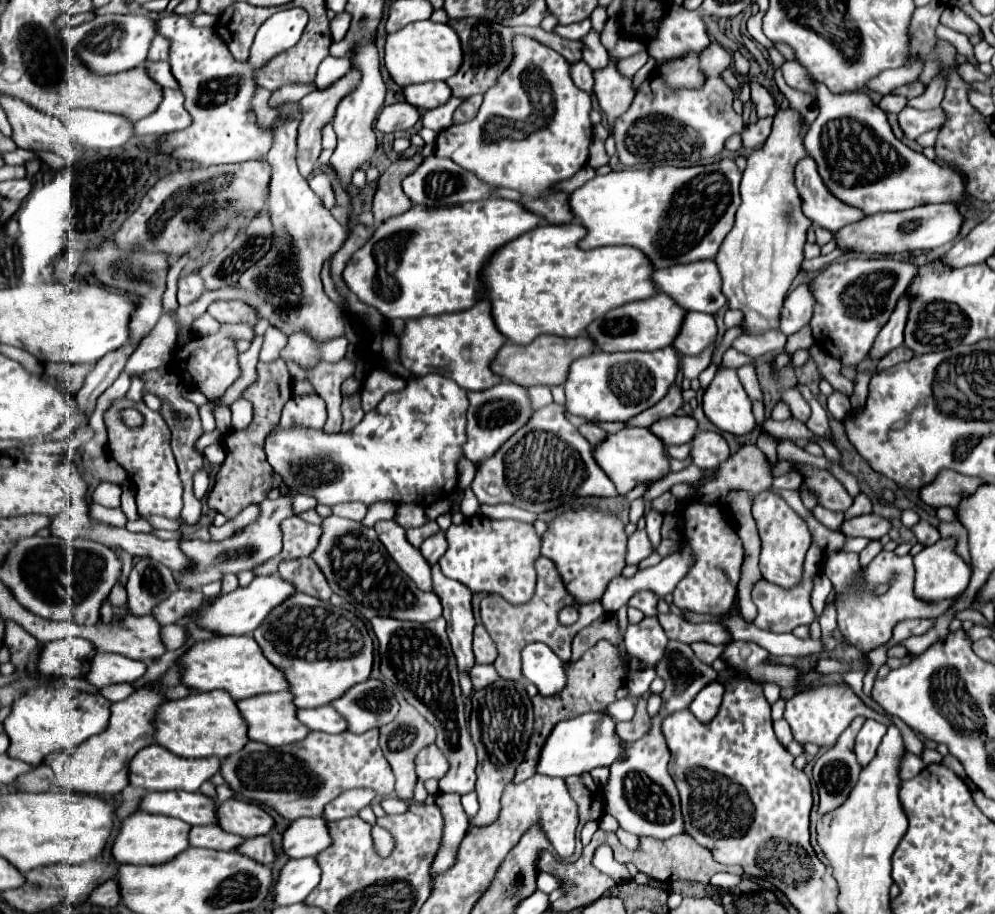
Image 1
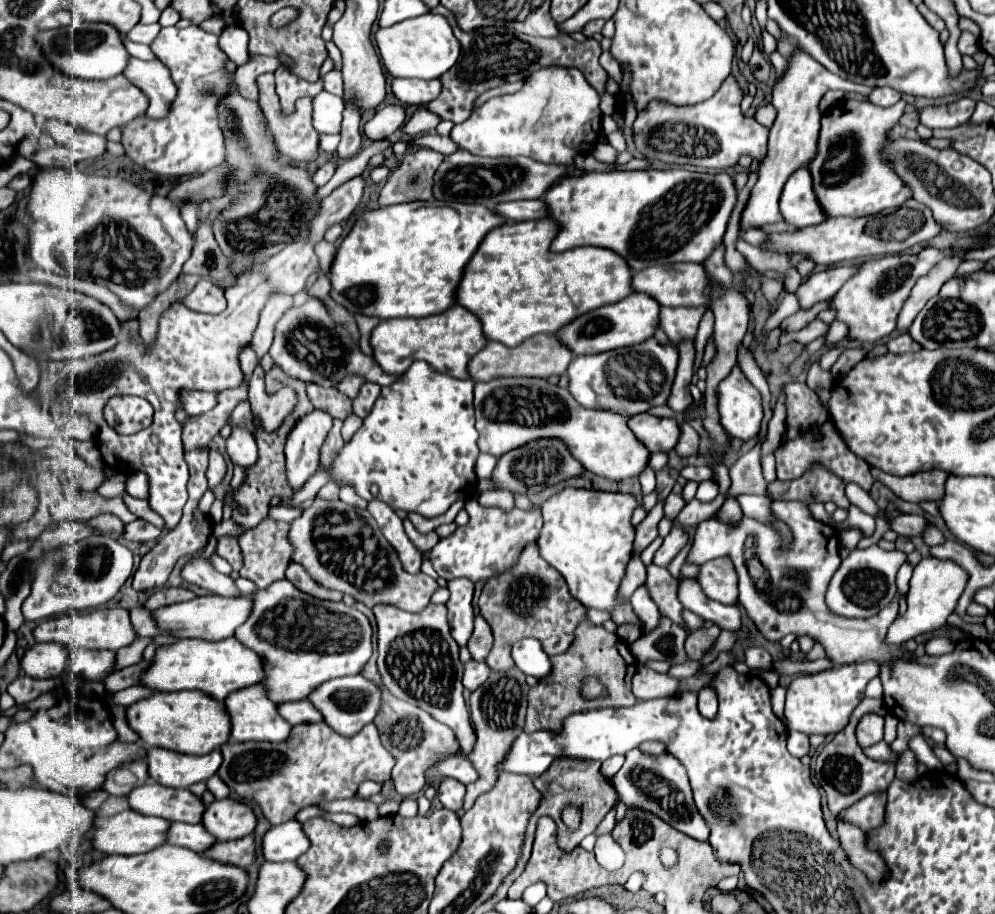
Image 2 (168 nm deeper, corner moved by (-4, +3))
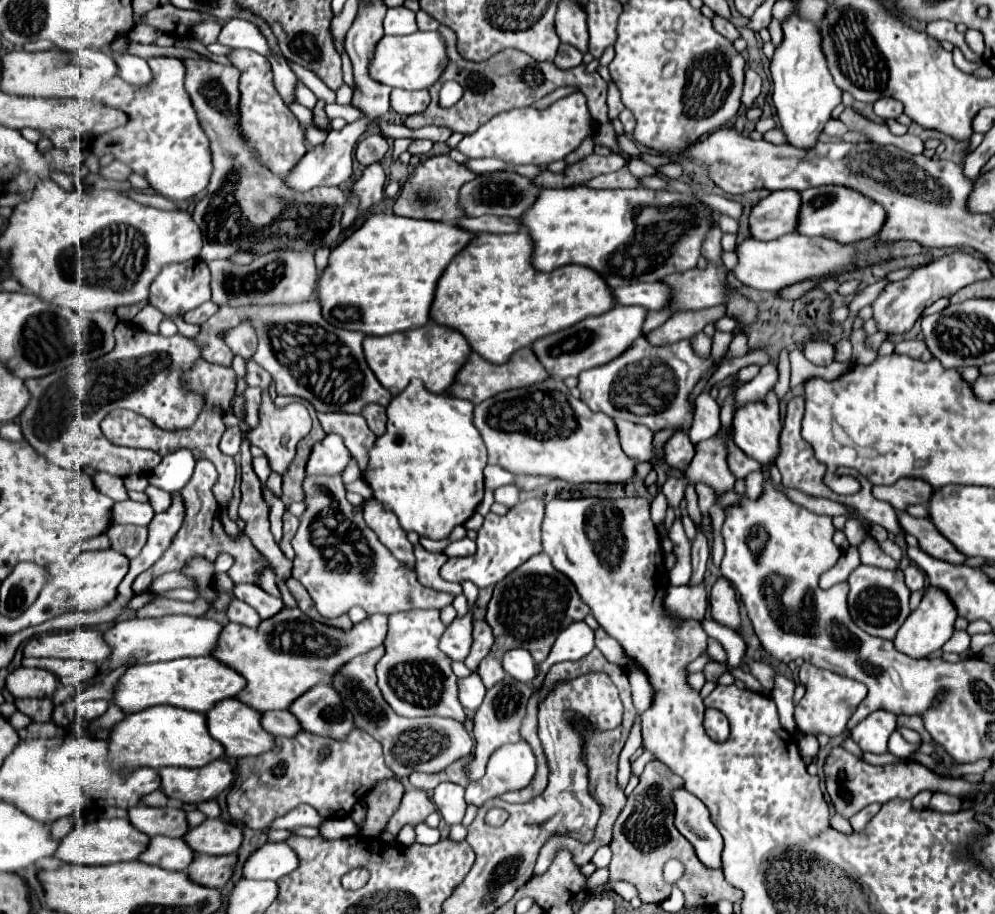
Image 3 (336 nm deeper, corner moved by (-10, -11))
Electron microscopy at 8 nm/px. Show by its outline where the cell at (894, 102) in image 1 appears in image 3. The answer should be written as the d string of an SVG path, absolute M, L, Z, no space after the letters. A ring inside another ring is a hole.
M883 98L883 100L875 102L875 114L883 120L899 118L903 114L903 104L899 100L893 100L893 98Z

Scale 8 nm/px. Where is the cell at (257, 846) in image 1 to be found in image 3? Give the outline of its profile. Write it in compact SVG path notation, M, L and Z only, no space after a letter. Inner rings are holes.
M199 854L195 856L195 862L191 862L189 866L189 876L193 882L199 882L203 886L221 888L231 880L235 866L237 866L237 854L229 856Z

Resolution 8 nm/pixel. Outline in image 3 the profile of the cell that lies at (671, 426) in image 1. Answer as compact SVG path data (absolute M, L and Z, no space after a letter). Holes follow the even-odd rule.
M615 420L619 426L621 446L627 456L639 462L651 462L655 458L663 458L663 452L653 450L653 432L647 426L639 426L627 420Z

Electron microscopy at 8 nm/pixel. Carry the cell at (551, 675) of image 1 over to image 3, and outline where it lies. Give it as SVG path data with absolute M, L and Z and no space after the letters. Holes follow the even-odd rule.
M523 648L509 650L503 656L503 668L509 676L513 676L515 680L521 680L521 682L531 682L535 678L535 670L537 670L533 656Z

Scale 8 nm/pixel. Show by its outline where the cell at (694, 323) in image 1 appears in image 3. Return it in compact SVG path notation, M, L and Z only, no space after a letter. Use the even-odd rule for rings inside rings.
M713 306L713 308L703 308L703 310L675 312L675 314L671 314L671 318L659 330L653 330L647 336L647 340L653 346L667 346L667 344L673 344L673 342L691 340L709 322L717 322L723 316L725 316L725 308L723 306Z

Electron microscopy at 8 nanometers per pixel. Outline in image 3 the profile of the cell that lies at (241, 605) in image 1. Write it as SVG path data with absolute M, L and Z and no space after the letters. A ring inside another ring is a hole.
M163 616L163 618L133 618L117 622L105 632L105 640L113 646L111 658L101 666L101 672L125 664L149 664L161 660L175 660L185 656L211 656L221 638L223 626L211 618L195 616Z

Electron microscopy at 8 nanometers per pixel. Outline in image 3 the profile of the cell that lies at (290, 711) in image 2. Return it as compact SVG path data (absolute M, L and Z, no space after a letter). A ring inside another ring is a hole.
M289 710L265 712L263 714L263 728L273 736L295 736L297 732L303 730L299 720Z

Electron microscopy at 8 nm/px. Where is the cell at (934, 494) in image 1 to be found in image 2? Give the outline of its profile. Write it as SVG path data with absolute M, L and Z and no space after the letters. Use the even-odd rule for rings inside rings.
M871 468L873 480L879 480L885 484L897 498L907 502L923 502L923 500L935 500L939 502L943 498L943 488L947 474L941 470L929 470L929 472L915 472L909 476L891 476L877 468Z

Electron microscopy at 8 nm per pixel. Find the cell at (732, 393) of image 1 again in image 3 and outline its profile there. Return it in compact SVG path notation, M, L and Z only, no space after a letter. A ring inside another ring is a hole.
M769 390L763 400L743 404L733 414L733 440L747 456L759 464L769 464L779 456L779 402L775 390Z

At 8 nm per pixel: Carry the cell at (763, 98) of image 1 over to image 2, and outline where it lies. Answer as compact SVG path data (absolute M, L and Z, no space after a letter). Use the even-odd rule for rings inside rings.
M763 104L757 108L757 114L755 114L755 120L767 128L773 126L773 120L775 120L775 108L771 104Z

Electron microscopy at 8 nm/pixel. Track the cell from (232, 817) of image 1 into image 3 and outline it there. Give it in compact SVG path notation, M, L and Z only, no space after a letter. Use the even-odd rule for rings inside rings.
M207 818L189 830L185 842L197 854L235 854L243 842L243 832L233 822Z

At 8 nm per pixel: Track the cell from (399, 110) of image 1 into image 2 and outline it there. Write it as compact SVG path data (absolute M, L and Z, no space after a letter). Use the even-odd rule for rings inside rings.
M385 106L373 114L363 126L363 136L369 140L385 140L405 122L405 110L401 106Z

